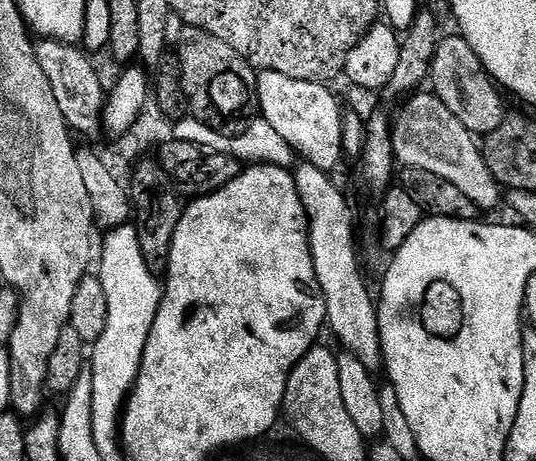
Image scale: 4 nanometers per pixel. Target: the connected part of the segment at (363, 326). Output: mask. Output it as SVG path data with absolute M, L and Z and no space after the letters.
M300 163L295 166L294 176L304 214L308 216L308 242L314 259L314 271L318 275L318 287L322 287L326 303L327 328L332 328L333 335L344 344L343 352L353 353L366 368L379 370L382 358L377 302L373 290L372 293L368 290L364 273L360 270L356 233L352 230L352 209L343 191L328 178L331 176L325 170Z

